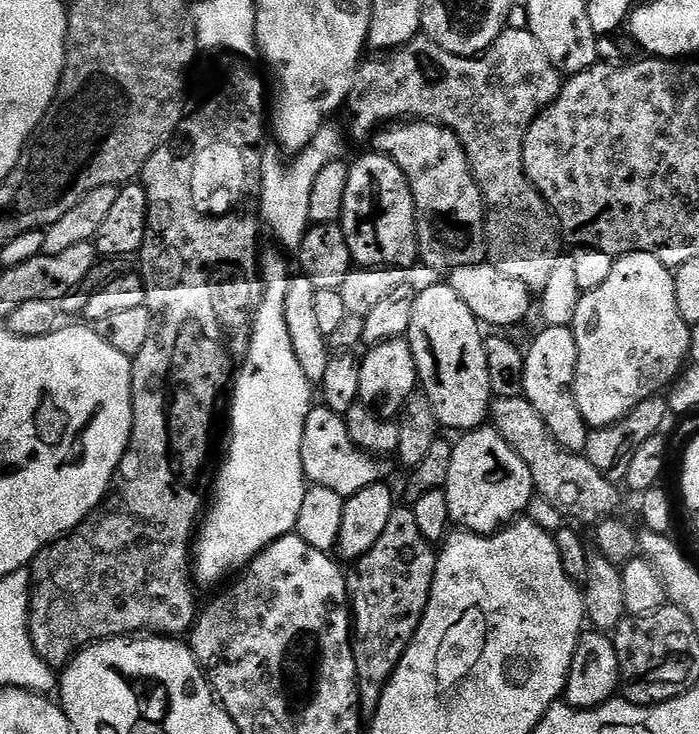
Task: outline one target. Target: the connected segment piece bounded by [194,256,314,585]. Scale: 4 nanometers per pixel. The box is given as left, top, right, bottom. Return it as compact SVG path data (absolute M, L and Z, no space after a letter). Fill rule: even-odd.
M280 256L263 257L262 260L262 279L264 281L264 293L260 299L260 304L252 318L252 339L248 342L248 355L244 357L239 365L238 371L234 377L234 389L236 393L232 396L232 441L228 444L228 461L220 468L220 477L216 480L216 505L207 509L206 515L202 520L202 527L198 532L198 541L194 546L194 580L197 585L216 584L219 580L227 578L231 572L239 573L248 567L252 560L269 548L274 541L283 536L289 535L295 529L298 522L298 510L302 510L304 493L306 491L306 477L304 467L302 466L302 434L306 426L306 418L313 408L312 395L314 385L307 380L306 374L303 373L302 367L298 364L298 358L295 357L294 348L290 342L290 333L286 326L286 317L283 313L283 302L286 298L287 284L290 279L288 264Z

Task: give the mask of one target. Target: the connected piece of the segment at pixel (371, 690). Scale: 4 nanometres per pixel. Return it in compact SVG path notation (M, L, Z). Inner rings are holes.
M397 506L392 509L390 522L386 522L386 531L382 538L374 542L368 555L355 561L353 572L347 573L350 615L354 621L354 639L352 650L356 654L356 679L360 686L360 707L365 713L375 713L384 688L394 674L402 654L412 644L414 634L428 609L428 599L432 583L436 581L437 549L425 538L414 518L411 507Z

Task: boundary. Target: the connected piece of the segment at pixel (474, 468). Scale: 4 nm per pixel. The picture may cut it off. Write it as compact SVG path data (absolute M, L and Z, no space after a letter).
M491 426L465 432L452 444L450 474L443 489L450 506L452 524L469 532L491 534L527 513L534 495L530 466Z

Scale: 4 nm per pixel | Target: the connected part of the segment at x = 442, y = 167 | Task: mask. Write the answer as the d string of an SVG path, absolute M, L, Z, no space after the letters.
M413 119L384 126L371 137L371 147L390 157L406 174L416 203L418 256L428 268L447 274L453 268L483 264L488 258L486 205L460 139L442 124Z

